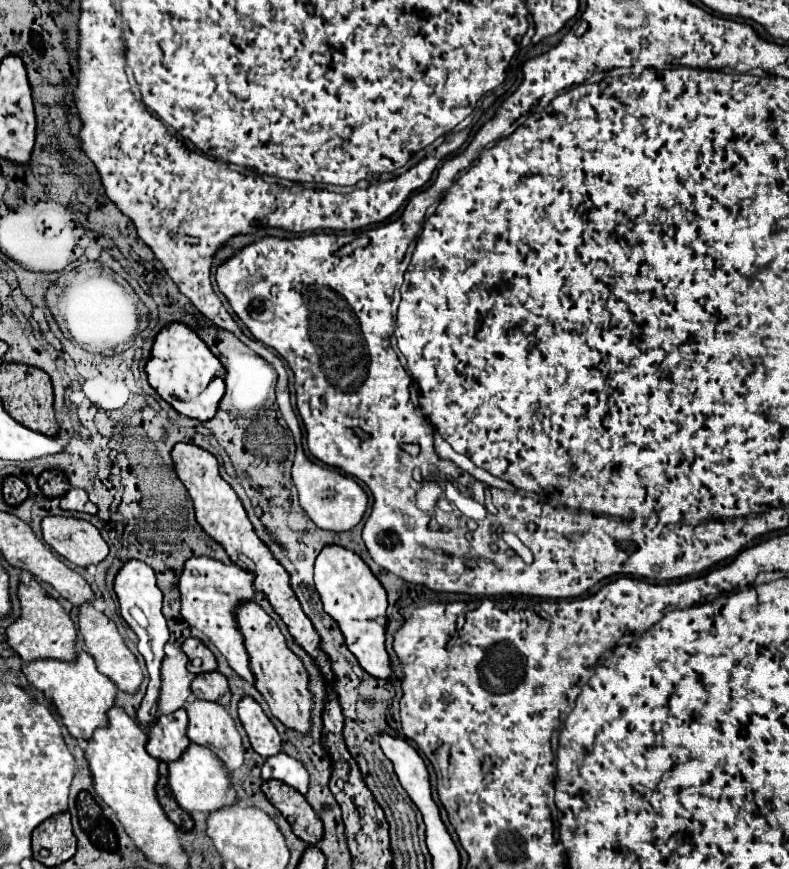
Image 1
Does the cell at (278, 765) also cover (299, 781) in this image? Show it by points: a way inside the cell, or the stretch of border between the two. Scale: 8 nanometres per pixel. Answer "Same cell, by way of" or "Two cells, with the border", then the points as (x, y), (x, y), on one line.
Same cell, by way of (292, 767)

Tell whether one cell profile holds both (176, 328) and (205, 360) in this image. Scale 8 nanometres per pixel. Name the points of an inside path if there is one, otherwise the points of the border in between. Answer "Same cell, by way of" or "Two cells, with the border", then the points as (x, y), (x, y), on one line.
Same cell, by way of (198, 353), (206, 358)

